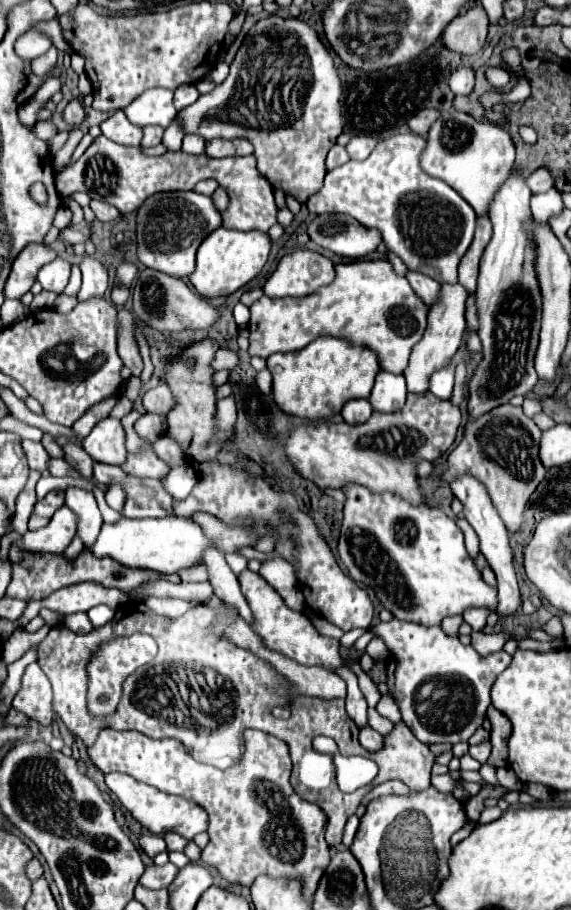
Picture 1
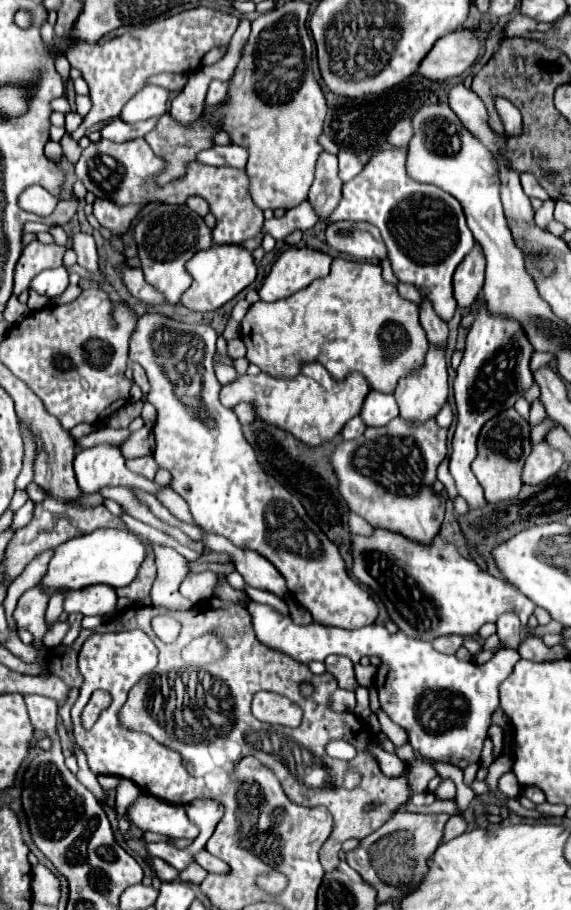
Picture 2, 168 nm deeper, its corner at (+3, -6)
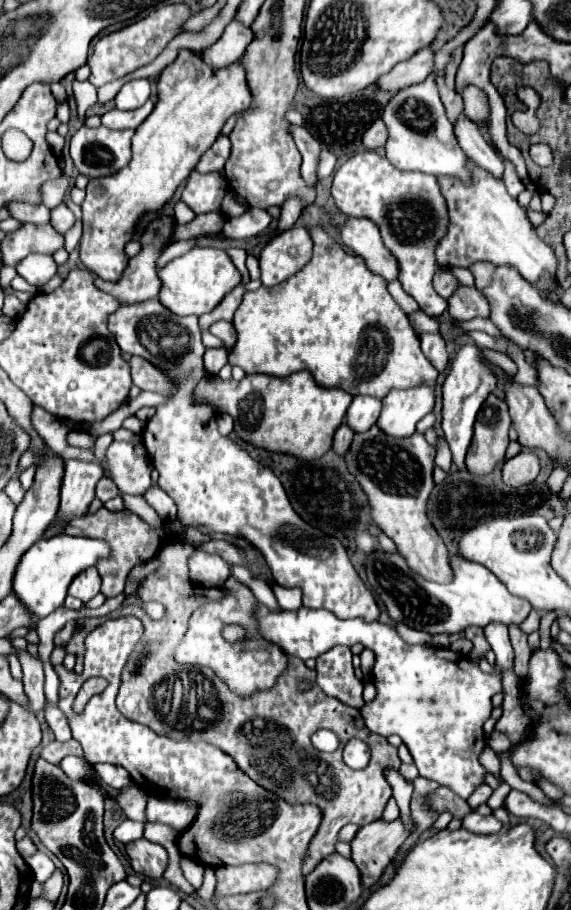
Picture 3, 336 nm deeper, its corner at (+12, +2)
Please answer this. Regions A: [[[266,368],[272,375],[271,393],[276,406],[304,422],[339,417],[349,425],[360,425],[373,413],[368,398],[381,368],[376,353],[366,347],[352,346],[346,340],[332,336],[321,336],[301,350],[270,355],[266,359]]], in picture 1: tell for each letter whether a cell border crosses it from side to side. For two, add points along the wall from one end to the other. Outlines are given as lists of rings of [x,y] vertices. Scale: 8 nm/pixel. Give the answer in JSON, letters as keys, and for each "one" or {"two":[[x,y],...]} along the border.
{"A":{"two":[[367,399],[365,397],[350,399],[341,408],[339,416]]}}

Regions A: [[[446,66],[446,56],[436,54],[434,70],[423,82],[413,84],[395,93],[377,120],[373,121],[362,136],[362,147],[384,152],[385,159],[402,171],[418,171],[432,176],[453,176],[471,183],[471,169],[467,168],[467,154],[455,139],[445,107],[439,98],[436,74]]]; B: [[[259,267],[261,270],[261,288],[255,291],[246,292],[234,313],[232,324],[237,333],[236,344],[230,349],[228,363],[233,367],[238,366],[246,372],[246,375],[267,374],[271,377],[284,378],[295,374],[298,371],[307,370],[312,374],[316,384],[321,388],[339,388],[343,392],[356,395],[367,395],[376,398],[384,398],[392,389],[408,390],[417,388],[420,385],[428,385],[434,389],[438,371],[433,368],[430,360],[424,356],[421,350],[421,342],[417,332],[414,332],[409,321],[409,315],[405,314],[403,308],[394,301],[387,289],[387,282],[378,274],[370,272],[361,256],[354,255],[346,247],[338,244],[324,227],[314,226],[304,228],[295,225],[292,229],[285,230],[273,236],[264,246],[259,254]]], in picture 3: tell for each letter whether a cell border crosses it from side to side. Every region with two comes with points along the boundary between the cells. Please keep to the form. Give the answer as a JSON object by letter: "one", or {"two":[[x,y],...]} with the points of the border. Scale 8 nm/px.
{"A":{"two":[[378,118],[383,121],[386,128],[386,139],[382,150]]},"B":{"two":[[308,229],[307,234],[312,243],[311,258],[282,282],[271,286],[262,285]]}}

